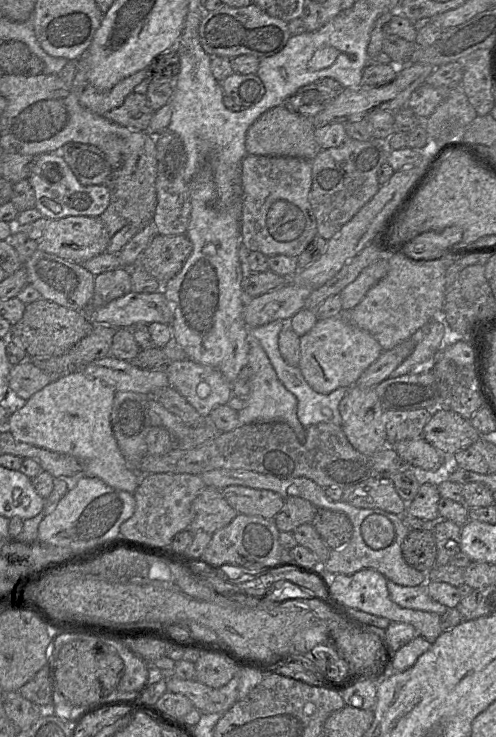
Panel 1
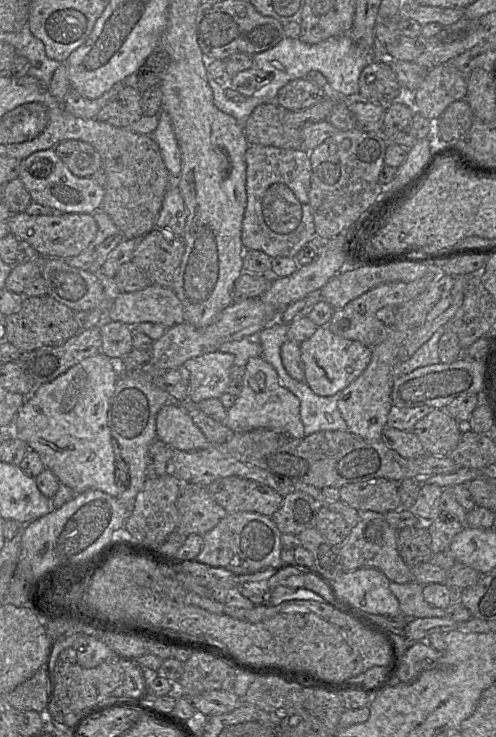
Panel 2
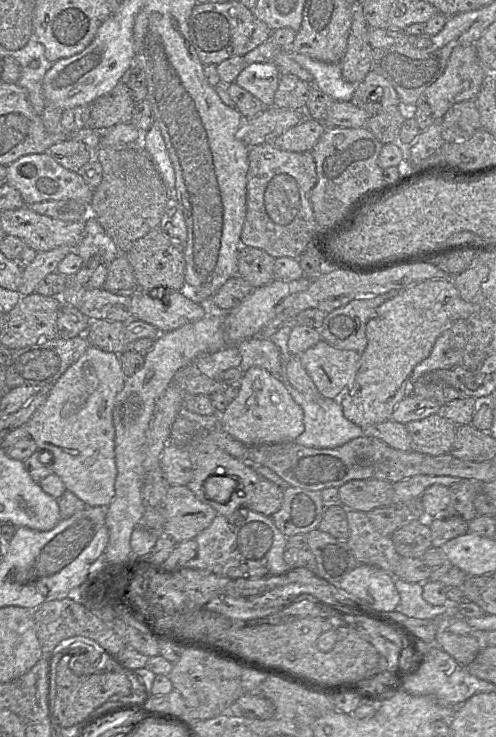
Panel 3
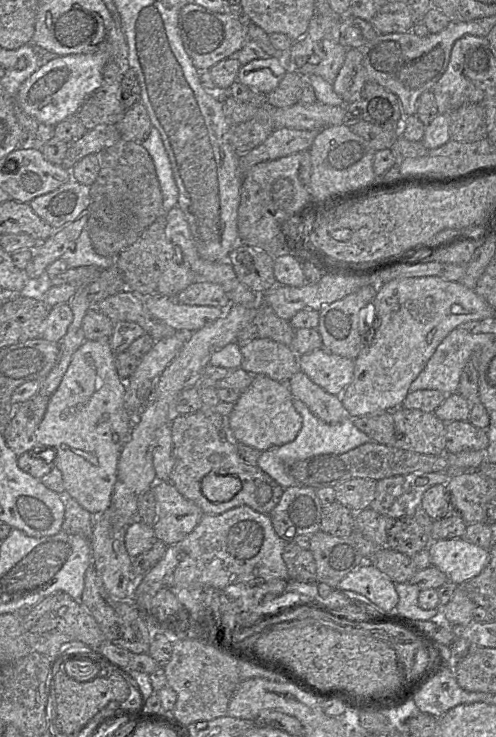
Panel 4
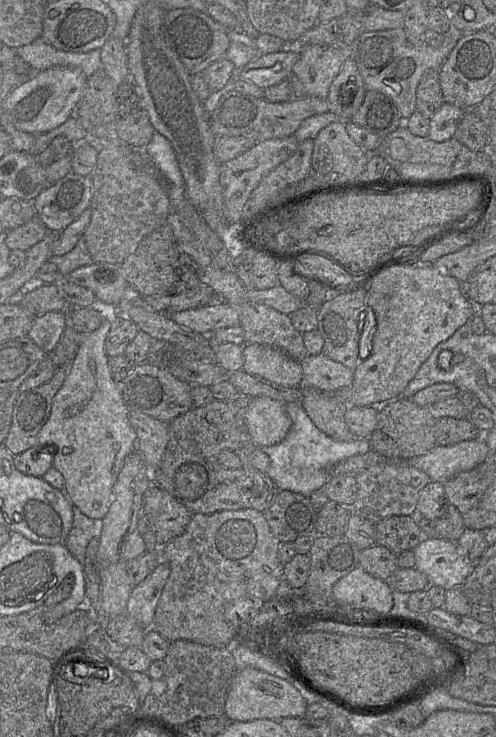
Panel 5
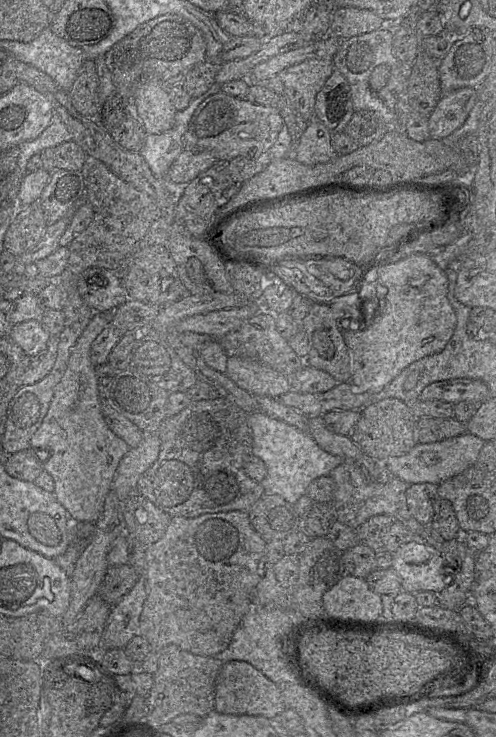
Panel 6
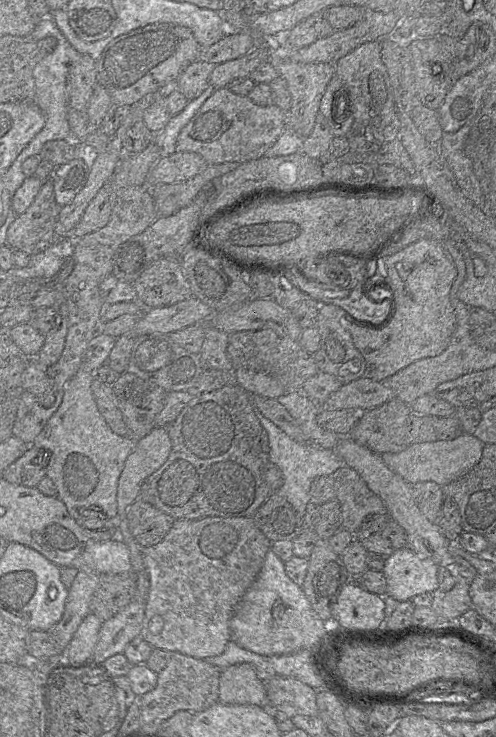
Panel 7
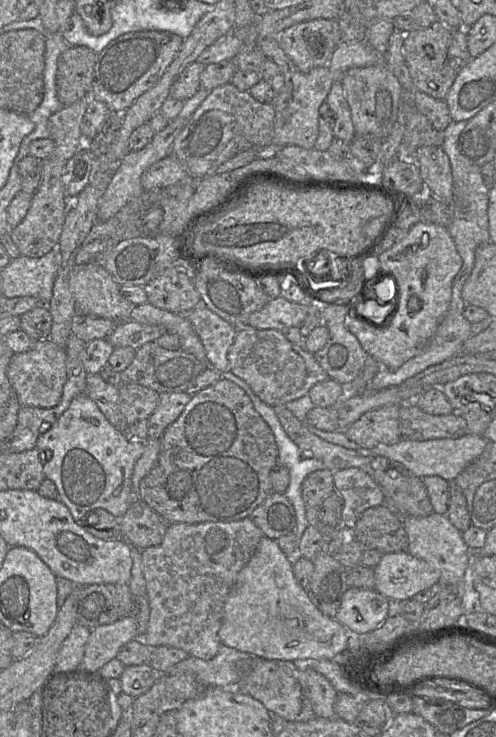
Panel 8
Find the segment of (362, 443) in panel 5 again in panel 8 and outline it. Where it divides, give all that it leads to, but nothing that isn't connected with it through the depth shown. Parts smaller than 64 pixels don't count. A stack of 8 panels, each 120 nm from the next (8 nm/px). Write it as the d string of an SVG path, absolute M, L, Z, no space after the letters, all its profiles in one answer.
M226 371L221 373L221 377L223 379L228 379L239 386L241 389L245 391L245 393L250 397L255 410L260 414L260 416L264 419L264 421L268 424L270 429L273 432L275 437L277 447L278 447L278 462L279 464L283 465L287 468L290 475L290 481L287 489L283 493L286 498L291 502L295 515L296 515L296 526L295 526L295 535L297 538L297 547L299 547L299 541L302 537L305 529L308 527L308 523L306 521L306 511L307 506L302 497L302 483L304 479L312 472L316 470L323 470L325 469L324 464L315 459L309 458L305 456L306 454L302 452L299 447L289 438L285 430L283 429L276 412L273 407L269 406L265 402L263 402L250 388L250 386L241 378L233 374L231 371Z

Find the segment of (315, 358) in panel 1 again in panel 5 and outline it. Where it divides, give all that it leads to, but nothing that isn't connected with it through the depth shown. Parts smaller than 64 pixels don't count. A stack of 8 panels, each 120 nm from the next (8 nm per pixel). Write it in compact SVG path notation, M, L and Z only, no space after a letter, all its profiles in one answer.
M322 353L307 356L300 365L305 387L321 392L335 392L352 385L353 370Z

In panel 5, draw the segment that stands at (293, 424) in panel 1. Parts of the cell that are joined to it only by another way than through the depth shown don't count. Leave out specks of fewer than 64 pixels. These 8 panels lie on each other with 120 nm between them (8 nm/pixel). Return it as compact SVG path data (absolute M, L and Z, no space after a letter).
M263 396L249 400L245 411L245 425L256 447L272 446L286 437L292 422L285 403Z

